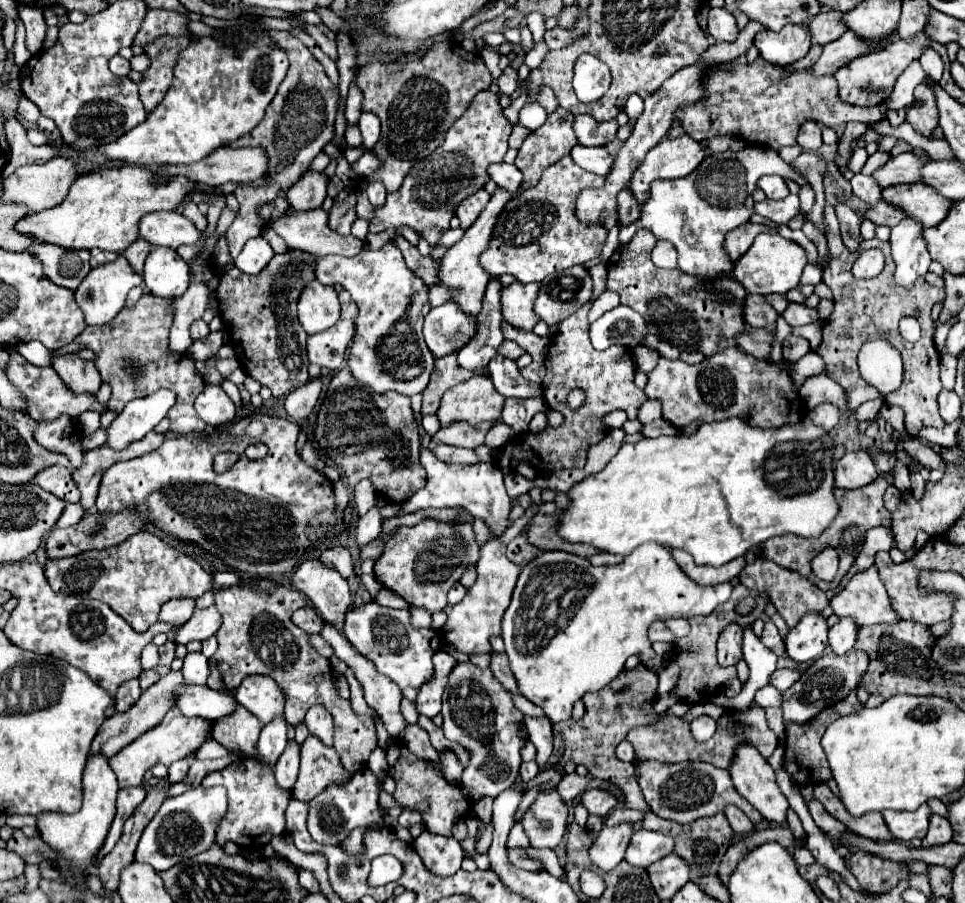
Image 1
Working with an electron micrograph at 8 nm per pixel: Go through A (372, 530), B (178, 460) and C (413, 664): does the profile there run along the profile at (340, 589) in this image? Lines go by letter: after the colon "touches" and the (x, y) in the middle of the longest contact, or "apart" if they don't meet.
A: apart
B: touches (300, 562)
C: touches (344, 618)

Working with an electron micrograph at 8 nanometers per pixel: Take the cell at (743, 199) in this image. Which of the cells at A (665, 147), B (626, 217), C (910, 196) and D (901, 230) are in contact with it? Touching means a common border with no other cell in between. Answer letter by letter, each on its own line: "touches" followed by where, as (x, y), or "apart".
A: touches (669, 179)
B: touches (634, 221)
C: apart
D: apart

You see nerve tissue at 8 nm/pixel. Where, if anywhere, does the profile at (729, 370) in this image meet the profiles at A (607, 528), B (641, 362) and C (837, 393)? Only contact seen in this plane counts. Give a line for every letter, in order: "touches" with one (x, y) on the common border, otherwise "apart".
A: touches (752, 425)
B: touches (655, 364)
C: touches (802, 400)

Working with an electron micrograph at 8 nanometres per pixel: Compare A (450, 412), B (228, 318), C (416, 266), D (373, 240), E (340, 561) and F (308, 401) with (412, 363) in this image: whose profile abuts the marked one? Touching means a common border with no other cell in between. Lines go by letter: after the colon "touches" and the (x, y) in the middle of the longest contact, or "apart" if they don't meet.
A: apart
B: touches (315, 267)
C: touches (407, 264)
D: touches (378, 248)
E: apart
F: apart

